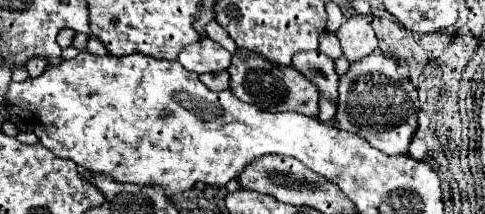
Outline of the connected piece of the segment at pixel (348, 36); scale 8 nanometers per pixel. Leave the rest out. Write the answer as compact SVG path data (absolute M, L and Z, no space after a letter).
M356 16L346 20L336 30L336 36L342 44L342 52L348 58L348 62L360 60L378 48L378 38L376 38L370 22L362 16L358 16L358 20L356 20Z

